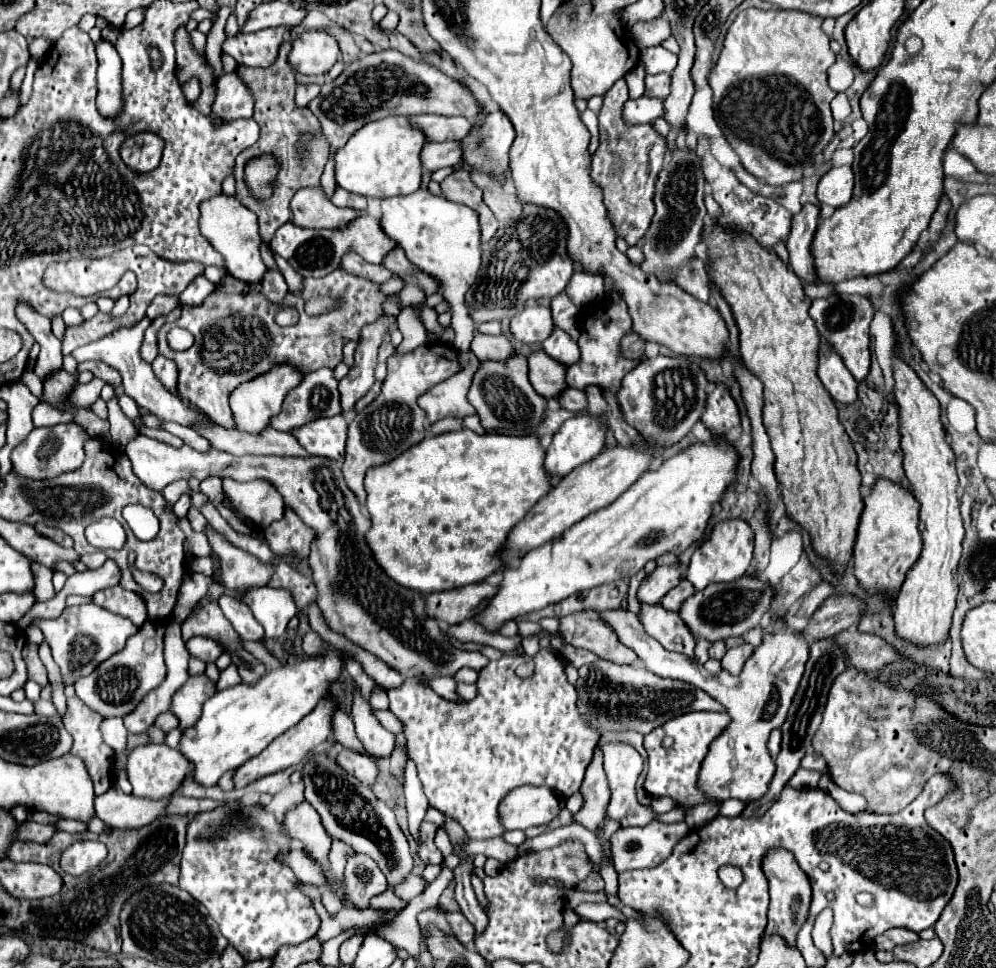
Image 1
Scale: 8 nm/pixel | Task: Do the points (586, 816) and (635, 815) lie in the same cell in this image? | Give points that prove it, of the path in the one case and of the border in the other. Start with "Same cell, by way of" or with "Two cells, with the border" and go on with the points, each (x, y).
Two cells, with the border (602, 750), (604, 772), (606, 773), (607, 781), (611, 790), (610, 803), (607, 807), (605, 817)

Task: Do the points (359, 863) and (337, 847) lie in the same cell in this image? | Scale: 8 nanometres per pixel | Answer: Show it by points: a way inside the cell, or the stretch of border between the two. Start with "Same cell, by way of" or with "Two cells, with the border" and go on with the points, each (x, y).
Two cells, with the border (347, 858), (349, 855), (354, 855), (356, 852)

